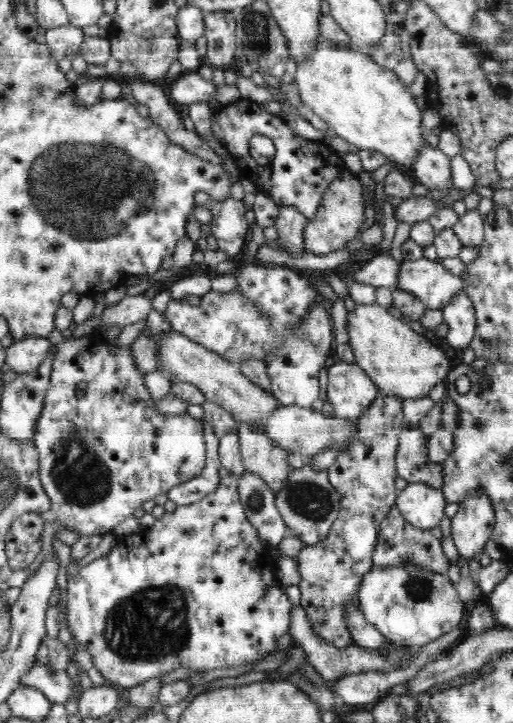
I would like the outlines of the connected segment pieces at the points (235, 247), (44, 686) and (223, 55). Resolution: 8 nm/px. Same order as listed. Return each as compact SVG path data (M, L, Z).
M200 191L194 199L198 207L207 208L213 216L209 226L211 234L217 240L218 249L228 254L231 259L241 254L246 248L246 234L250 230L250 225L249 212L240 197L230 197L224 202L217 202Z
M37 664L23 677L22 684L41 690L52 702L66 704L74 694L74 683L66 671L50 671Z
M232 11L204 14L204 36L207 38L208 53L204 61L208 66L230 65L236 54L236 18Z

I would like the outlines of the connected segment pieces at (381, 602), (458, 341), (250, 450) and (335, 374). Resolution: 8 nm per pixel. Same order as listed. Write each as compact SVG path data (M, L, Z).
M409 563L405 567L373 567L362 580L356 596L356 605L363 612L366 622L374 625L392 643L412 646L416 649L454 630L462 622L466 610L448 575L438 575L437 572L426 571L425 568L414 567Z
M462 290L443 310L443 322L448 325L445 339L452 348L467 348L475 335L475 308Z
M238 423L236 434L245 471L258 474L272 491L278 492L292 472L288 463L289 452L247 423Z
M334 359L327 373L327 401L337 418L356 420L377 400L378 387L354 362Z

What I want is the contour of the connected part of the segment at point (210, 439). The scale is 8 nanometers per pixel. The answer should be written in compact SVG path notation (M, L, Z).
M203 422L203 436L207 450L207 464L200 476L174 486L167 492L167 498L177 506L194 504L207 494L214 492L220 484L219 470L222 467L219 460L218 445L220 437L216 437L212 426Z

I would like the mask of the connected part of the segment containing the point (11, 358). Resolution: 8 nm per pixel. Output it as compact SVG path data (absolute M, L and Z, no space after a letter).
M30 336L14 341L6 351L6 364L17 374L32 372L44 362L48 352L52 350L51 338Z

